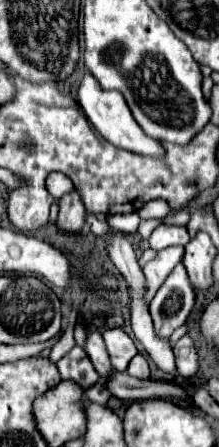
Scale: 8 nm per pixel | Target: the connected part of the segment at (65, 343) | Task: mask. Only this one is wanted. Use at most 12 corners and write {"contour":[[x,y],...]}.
{"contour":[[68,311],[65,333],[51,348],[49,359],[57,363],[75,346],[77,311]]}

